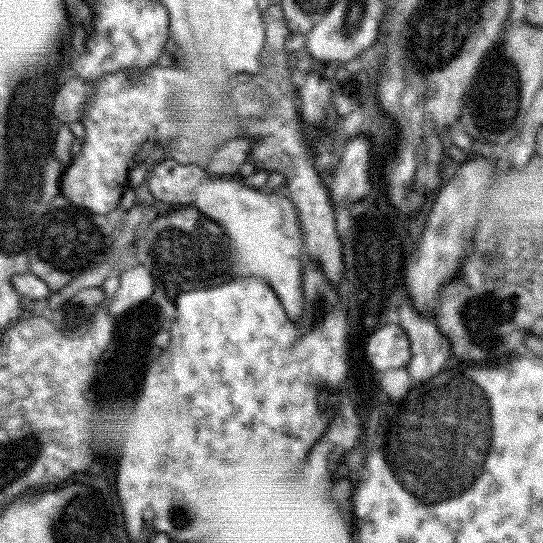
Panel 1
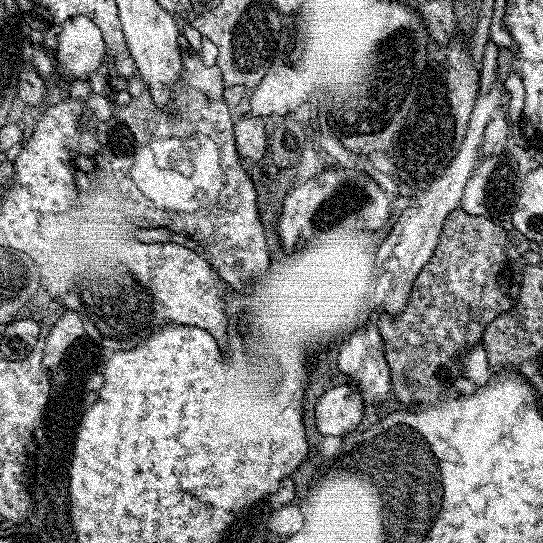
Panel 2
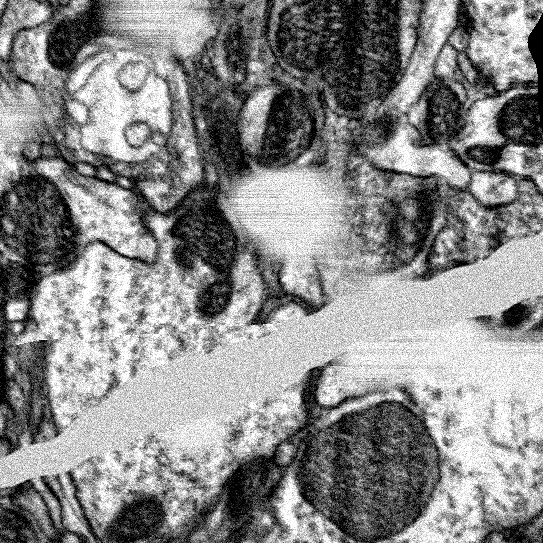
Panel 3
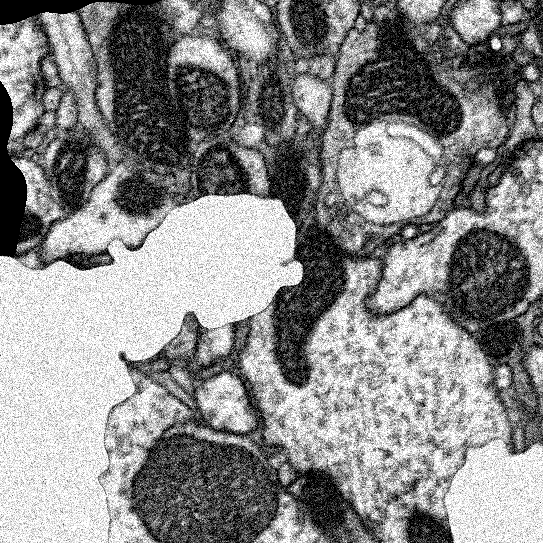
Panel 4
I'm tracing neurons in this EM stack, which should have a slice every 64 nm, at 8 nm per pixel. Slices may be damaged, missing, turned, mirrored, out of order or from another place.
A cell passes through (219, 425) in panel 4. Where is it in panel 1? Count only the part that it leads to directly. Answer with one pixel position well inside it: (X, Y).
(388, 348)

